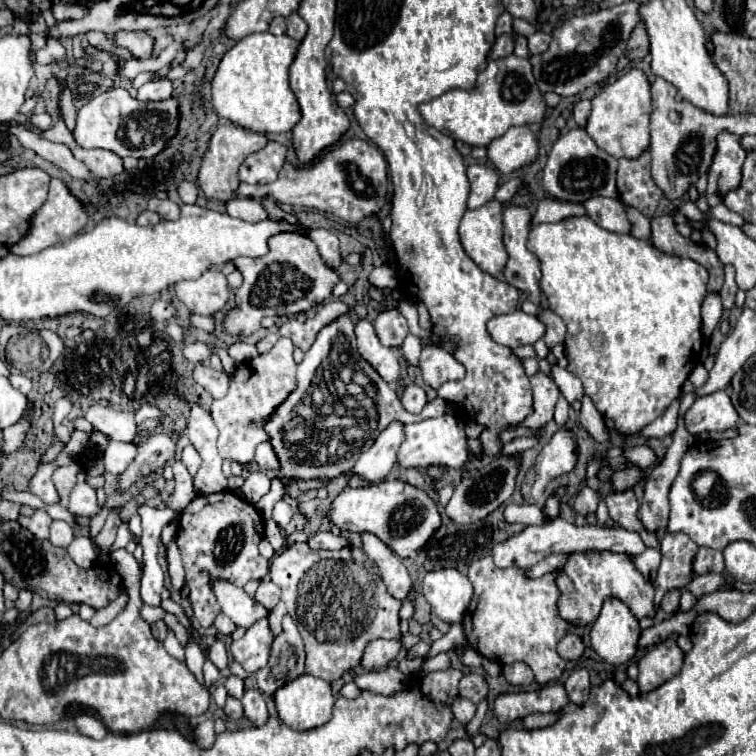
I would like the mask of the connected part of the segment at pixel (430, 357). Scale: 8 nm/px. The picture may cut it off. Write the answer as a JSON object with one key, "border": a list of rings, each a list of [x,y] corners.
{"border":[[[425,346],[421,352],[419,366],[423,370],[423,380],[431,388],[439,388],[447,380],[461,380],[465,378],[465,366],[455,360],[453,354],[445,352],[439,346]]]}

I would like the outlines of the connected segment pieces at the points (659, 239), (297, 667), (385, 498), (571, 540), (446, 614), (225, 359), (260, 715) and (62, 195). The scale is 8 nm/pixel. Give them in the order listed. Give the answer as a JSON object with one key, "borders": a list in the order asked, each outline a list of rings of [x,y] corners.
{"borders":[[[[655,216],[651,218],[651,244],[659,248],[661,252],[673,254],[673,256],[683,256],[691,258],[699,264],[703,264],[709,272],[709,292],[719,292],[723,286],[723,264],[717,258],[715,250],[693,244],[689,238],[683,238],[671,216]]],[[[285,616],[283,632],[275,636],[271,646],[269,664],[257,672],[257,684],[265,694],[275,694],[275,690],[289,680],[303,674],[305,668],[305,646],[299,636],[295,622]]],[[[397,478],[373,482],[361,488],[345,488],[333,500],[329,516],[339,530],[375,534],[401,558],[415,558],[421,546],[425,546],[425,542],[435,534],[437,526],[441,526],[441,514],[435,500],[425,490]]],[[[561,518],[551,520],[545,526],[527,526],[519,534],[511,536],[509,540],[493,546],[493,558],[499,568],[507,568],[511,564],[517,564],[521,568],[535,566],[543,558],[547,558],[553,552],[587,552],[587,550],[607,550],[607,552],[621,552],[621,554],[641,554],[645,550],[645,542],[639,536],[639,532],[629,532],[625,528],[607,528],[607,526],[575,526]]],[[[441,568],[441,570],[431,570],[425,574],[423,580],[423,596],[427,598],[427,602],[431,604],[431,610],[445,622],[453,624],[453,622],[461,622],[465,616],[465,610],[471,602],[473,596],[473,586],[469,582],[467,576],[463,576],[459,570],[455,568]]],[[[213,346],[213,352],[217,352],[217,354],[219,354],[219,358],[221,358],[221,364],[223,364],[223,370],[225,370],[225,374],[233,374],[233,370],[237,370],[237,366],[241,364],[241,362],[237,362],[235,358],[231,358],[231,356],[229,356],[227,348],[215,348],[215,346]]],[[[245,690],[245,696],[241,698],[241,704],[243,704],[243,710],[245,710],[245,716],[255,724],[255,726],[263,726],[269,718],[269,712],[267,712],[267,704],[265,704],[265,698],[259,690]]],[[[53,178],[53,180],[51,180],[51,188],[49,188],[47,202],[35,212],[35,216],[33,216],[33,220],[31,220],[31,230],[29,230],[29,234],[27,234],[21,242],[13,244],[9,250],[11,250],[13,254],[21,254],[21,256],[41,252],[41,250],[45,250],[45,248],[49,248],[49,246],[55,246],[55,244],[59,244],[59,242],[63,242],[63,240],[73,238],[75,234],[79,234],[79,232],[85,228],[87,220],[89,220],[89,216],[87,216],[85,206],[81,206],[81,200],[79,200],[79,198],[73,198],[73,194],[69,194],[69,188],[65,186],[63,180]]]]}

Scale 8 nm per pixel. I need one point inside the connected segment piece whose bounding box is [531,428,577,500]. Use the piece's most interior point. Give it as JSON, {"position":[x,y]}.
{"position":[558,456]}

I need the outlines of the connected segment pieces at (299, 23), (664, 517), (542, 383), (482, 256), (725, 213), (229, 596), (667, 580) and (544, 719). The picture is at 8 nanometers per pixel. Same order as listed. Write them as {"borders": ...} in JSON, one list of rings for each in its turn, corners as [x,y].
{"borders":[[[[293,12],[293,14],[289,14],[287,16],[287,34],[291,36],[291,38],[295,38],[295,40],[303,40],[305,38],[305,34],[307,34],[307,24],[305,24],[305,20],[297,14],[297,12]]],[[[683,394],[681,396],[681,406],[679,406],[679,422],[677,422],[677,428],[673,432],[673,442],[671,446],[667,448],[663,460],[659,460],[651,472],[647,474],[645,478],[645,492],[643,492],[643,502],[641,502],[641,522],[645,526],[647,532],[653,532],[653,530],[665,530],[667,526],[667,520],[669,520],[669,490],[677,478],[677,472],[679,472],[679,462],[681,458],[685,456],[685,452],[689,450],[689,446],[693,444],[693,434],[689,434],[687,426],[685,426],[685,410],[689,410],[689,406],[695,402],[695,394]]],[[[537,372],[531,378],[531,390],[533,390],[533,412],[523,418],[519,424],[515,426],[507,426],[509,430],[515,428],[531,428],[531,430],[539,430],[543,428],[547,422],[553,420],[553,410],[555,410],[555,402],[559,398],[559,388],[553,382],[551,376]]],[[[497,200],[489,204],[467,210],[463,214],[459,236],[467,256],[491,276],[499,276],[505,268],[509,254],[505,254],[503,244],[503,206]]],[[[723,204],[709,206],[709,212],[705,212],[705,216],[707,216],[707,218],[721,220],[721,222],[725,222],[725,224],[731,224],[731,226],[743,226],[743,224],[745,224],[745,220],[743,220],[739,214],[731,212],[731,210],[729,210],[727,206],[723,206]]],[[[215,578],[213,580],[213,592],[217,596],[217,602],[221,610],[237,624],[243,628],[249,628],[255,624],[259,618],[267,616],[269,610],[261,606],[253,596],[249,596],[243,588],[225,582],[225,578]]],[[[667,532],[661,542],[659,550],[663,554],[661,568],[655,580],[655,608],[661,606],[661,598],[667,590],[685,586],[691,582],[691,564],[693,556],[697,554],[699,546],[683,532]]],[[[529,714],[523,720],[523,728],[537,730],[537,728],[545,728],[545,726],[555,724],[555,720],[557,720],[557,714]]]]}

